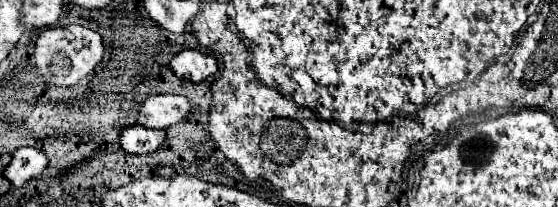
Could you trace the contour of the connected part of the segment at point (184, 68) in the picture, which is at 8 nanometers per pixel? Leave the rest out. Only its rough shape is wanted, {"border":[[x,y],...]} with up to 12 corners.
{"border":[[186,49],[172,57],[176,77],[198,83],[218,71],[212,55]]}

